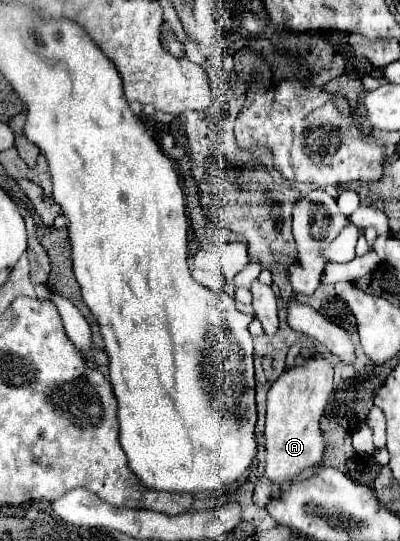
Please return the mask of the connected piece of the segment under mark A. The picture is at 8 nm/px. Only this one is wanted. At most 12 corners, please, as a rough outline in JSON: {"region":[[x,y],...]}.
{"region":[[325,357],[267,393],[265,475],[289,485],[319,465],[333,391]]}

